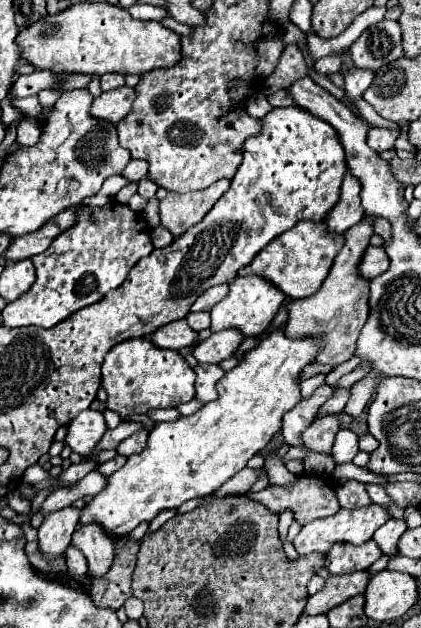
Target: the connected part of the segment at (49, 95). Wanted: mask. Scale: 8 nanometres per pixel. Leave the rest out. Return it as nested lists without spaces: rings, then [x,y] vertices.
[[[61,87],[43,89],[43,91],[39,91],[39,101],[41,101],[41,105],[43,105],[45,109],[51,109],[51,107],[55,105],[55,101],[61,97],[61,93],[63,93]]]

